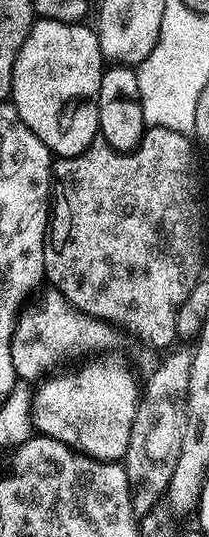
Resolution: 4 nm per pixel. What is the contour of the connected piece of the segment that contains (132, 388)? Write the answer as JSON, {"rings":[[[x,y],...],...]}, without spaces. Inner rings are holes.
{"rings":[[[113,352],[90,356],[93,358],[86,365],[70,373],[54,372],[32,390],[33,427],[40,436],[55,439],[96,461],[120,462],[124,458],[143,389],[139,381],[137,385],[132,367]]]}

